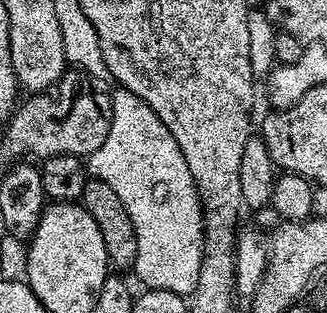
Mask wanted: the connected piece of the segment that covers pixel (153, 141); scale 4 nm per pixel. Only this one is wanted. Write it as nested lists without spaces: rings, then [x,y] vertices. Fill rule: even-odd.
[[[118,89],[111,94],[110,100],[112,101],[112,129],[108,129],[108,137],[104,137],[104,145],[100,145],[100,149],[96,149],[88,156],[89,174],[107,183],[116,192],[116,197],[120,197],[124,209],[128,209],[128,217],[132,217],[132,229],[136,229],[136,257],[132,271],[133,274],[138,274],[139,281],[143,283],[141,286],[146,289],[167,291],[189,297],[193,295],[196,281],[200,277],[200,265],[204,257],[204,225],[202,224],[202,200],[199,199],[198,190],[192,181],[192,173],[188,173],[188,161],[184,161],[184,153],[180,153],[180,145],[176,145],[176,137],[168,133],[168,125],[164,125],[164,121],[156,117],[154,110],[144,101],[140,101],[140,97],[136,97],[136,93]]]

